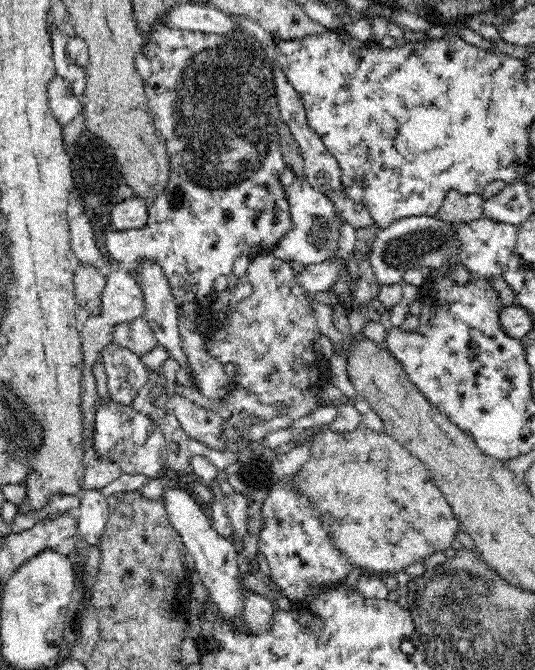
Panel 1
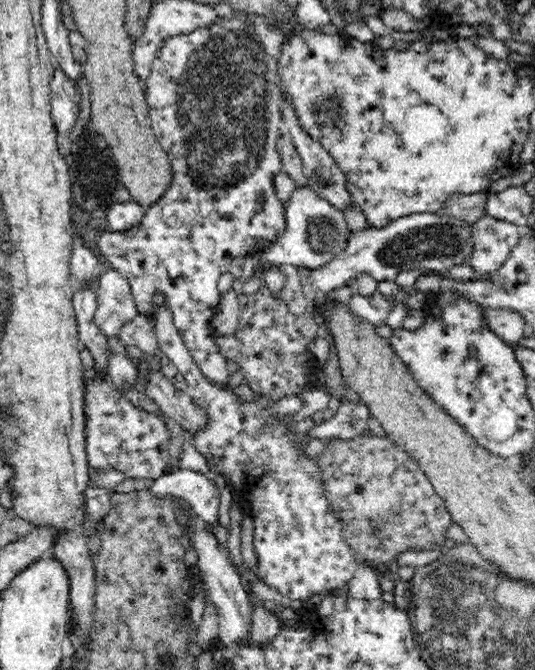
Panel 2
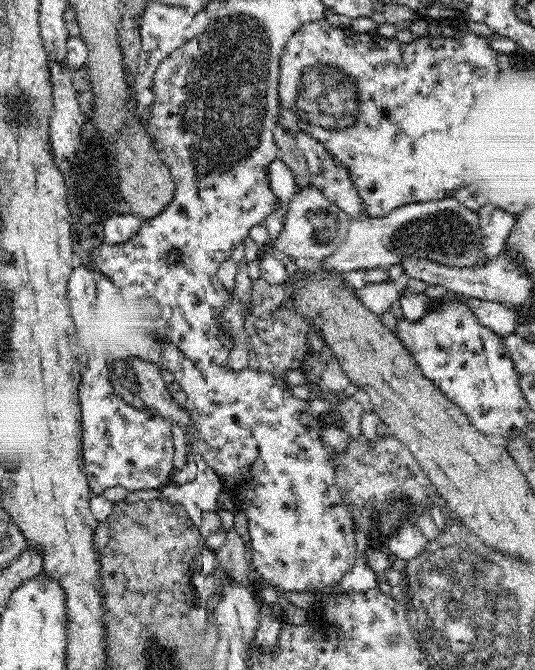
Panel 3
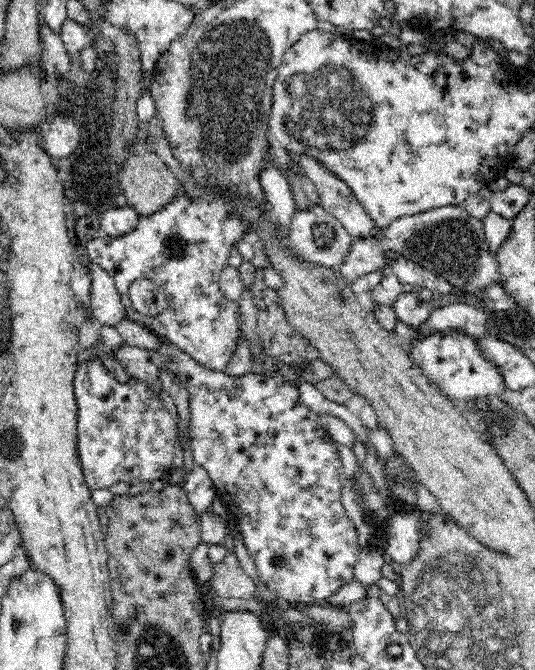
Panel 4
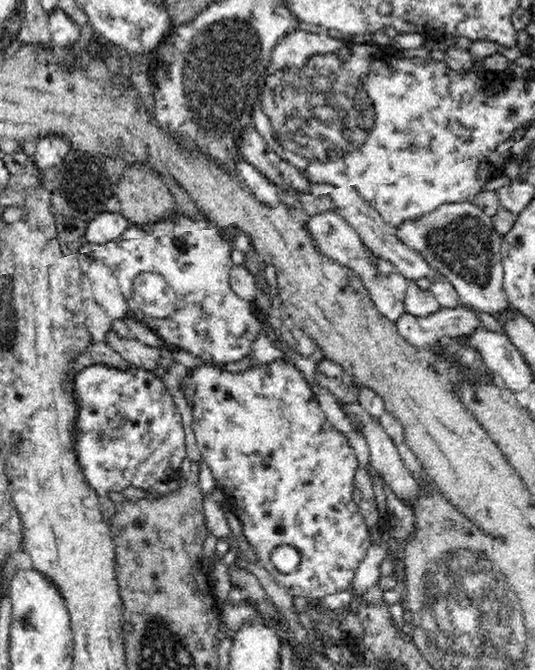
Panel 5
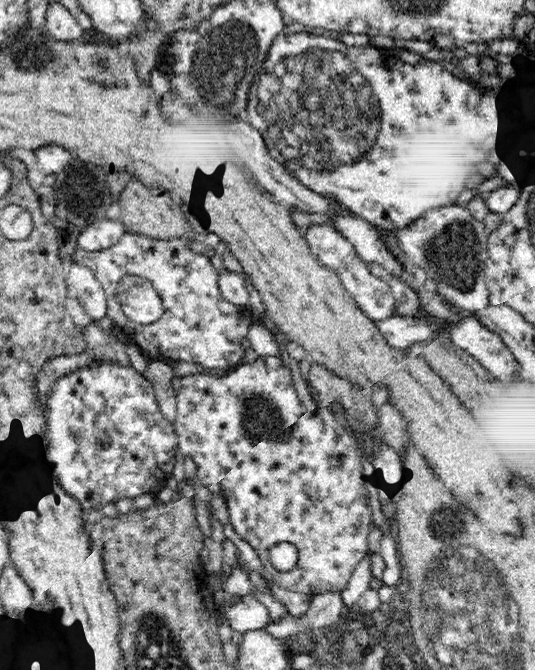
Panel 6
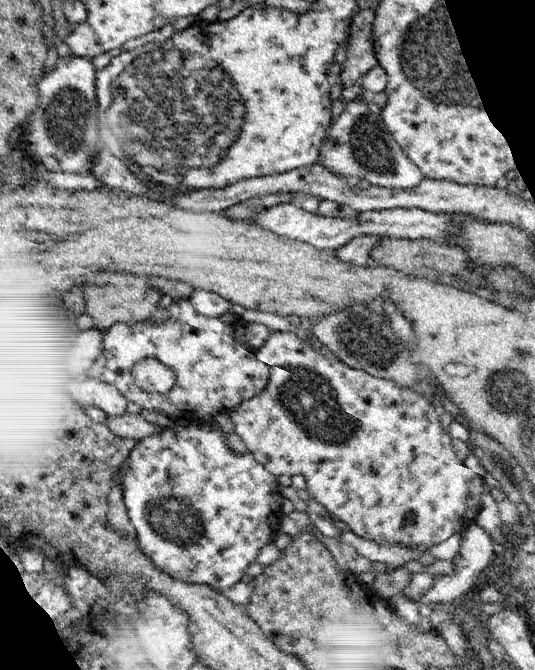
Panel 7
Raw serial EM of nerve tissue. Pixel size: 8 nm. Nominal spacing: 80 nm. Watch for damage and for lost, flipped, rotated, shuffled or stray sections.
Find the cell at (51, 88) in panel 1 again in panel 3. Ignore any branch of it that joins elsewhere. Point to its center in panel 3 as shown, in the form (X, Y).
(65, 120)

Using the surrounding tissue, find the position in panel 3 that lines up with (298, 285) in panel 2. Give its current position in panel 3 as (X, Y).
(298, 275)

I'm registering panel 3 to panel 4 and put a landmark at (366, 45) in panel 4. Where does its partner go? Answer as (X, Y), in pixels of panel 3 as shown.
(366, 35)

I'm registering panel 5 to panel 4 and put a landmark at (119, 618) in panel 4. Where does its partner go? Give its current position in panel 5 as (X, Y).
(127, 616)

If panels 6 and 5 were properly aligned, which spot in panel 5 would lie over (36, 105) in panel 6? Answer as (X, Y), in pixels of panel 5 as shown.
(34, 103)

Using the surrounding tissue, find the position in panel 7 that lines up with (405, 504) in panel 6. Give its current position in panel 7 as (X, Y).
(465, 400)

